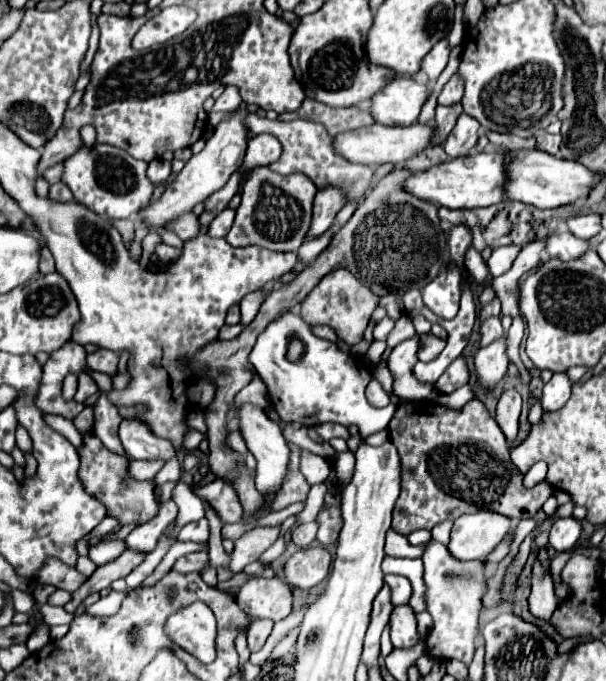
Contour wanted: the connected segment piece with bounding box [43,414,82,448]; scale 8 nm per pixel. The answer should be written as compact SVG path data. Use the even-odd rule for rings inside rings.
M43 415L43 419L47 425L53 430L60 432L63 436L68 438L68 441L75 447L78 448L82 444L82 436L79 431L73 425L73 421L64 418L60 415Z

